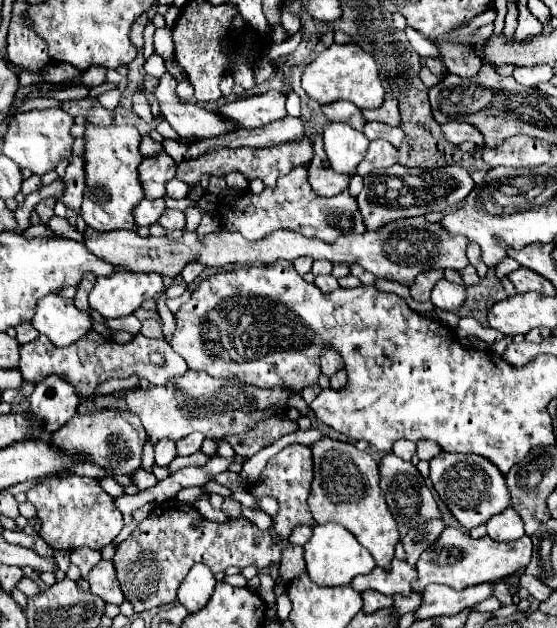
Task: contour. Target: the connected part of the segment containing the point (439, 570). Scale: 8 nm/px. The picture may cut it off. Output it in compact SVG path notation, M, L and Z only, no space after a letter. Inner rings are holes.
M444 528L434 546L430 546L420 556L416 566L418 582L414 582L412 588L416 592L422 592L428 584L446 584L454 590L464 590L468 586L496 582L518 570L524 570L530 562L530 554L532 554L532 540L526 534L516 542L496 542L488 536L474 540L470 538L470 534L458 528Z

